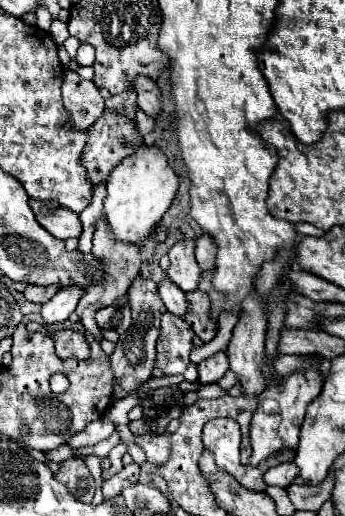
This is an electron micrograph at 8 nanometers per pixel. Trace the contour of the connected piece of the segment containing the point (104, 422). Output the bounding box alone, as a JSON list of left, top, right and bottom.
[68,416,114,448]

